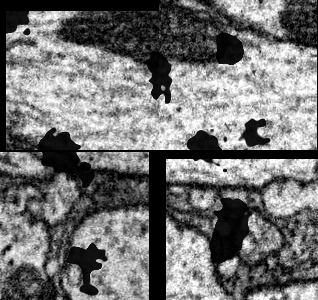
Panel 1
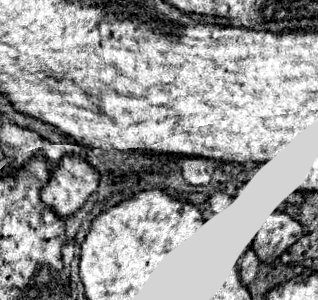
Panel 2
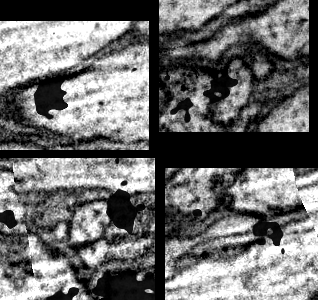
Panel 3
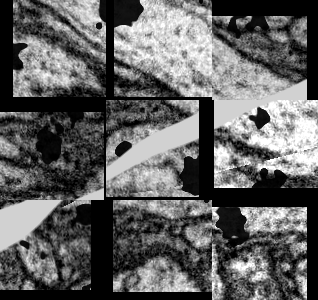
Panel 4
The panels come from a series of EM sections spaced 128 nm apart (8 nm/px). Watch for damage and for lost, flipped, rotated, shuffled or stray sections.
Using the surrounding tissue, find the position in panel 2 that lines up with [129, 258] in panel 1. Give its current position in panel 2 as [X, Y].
[141, 237]

